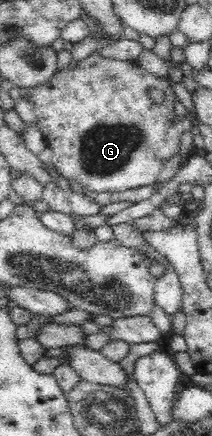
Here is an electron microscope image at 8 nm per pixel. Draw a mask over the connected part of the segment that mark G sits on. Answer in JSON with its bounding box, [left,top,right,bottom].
[28,52,193,192]

